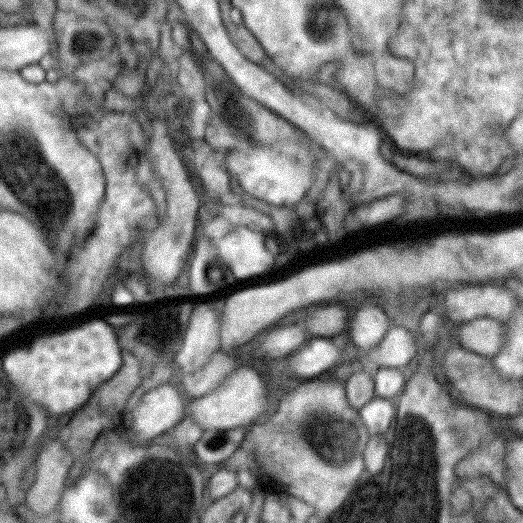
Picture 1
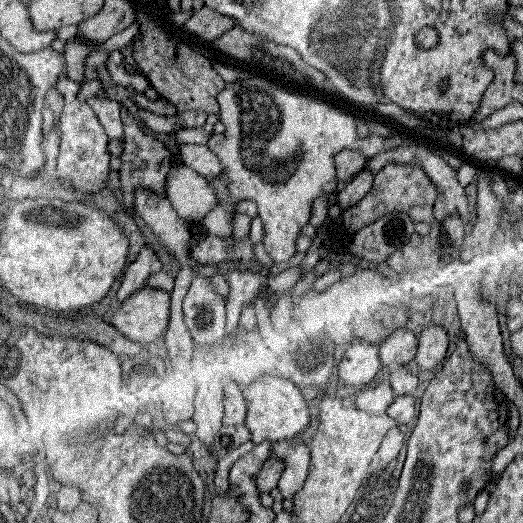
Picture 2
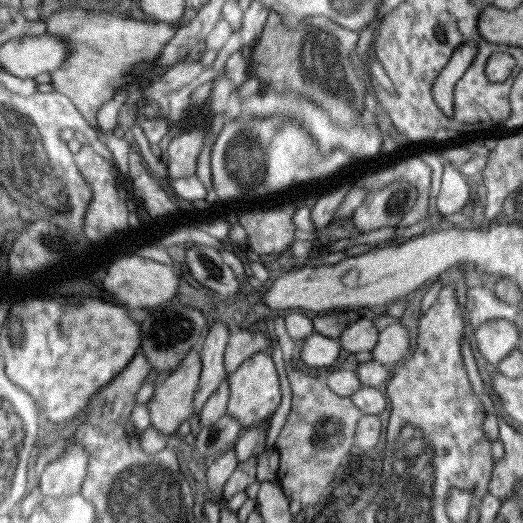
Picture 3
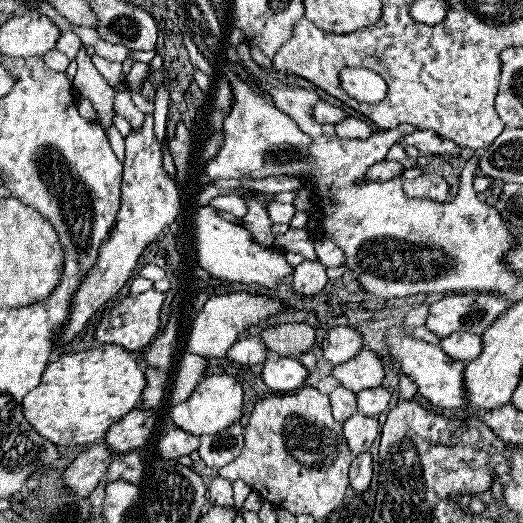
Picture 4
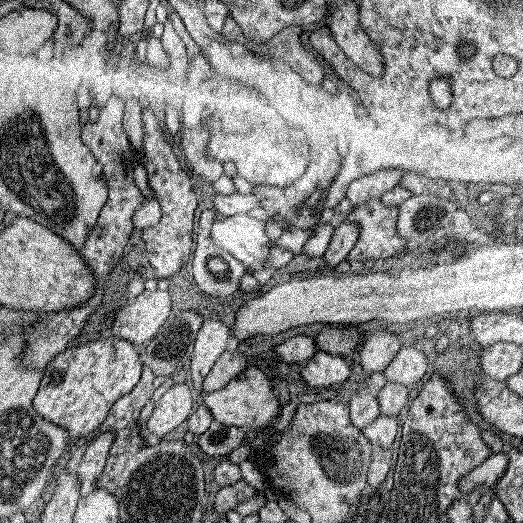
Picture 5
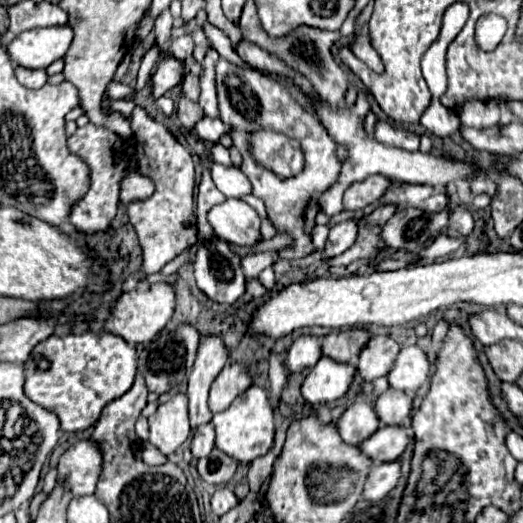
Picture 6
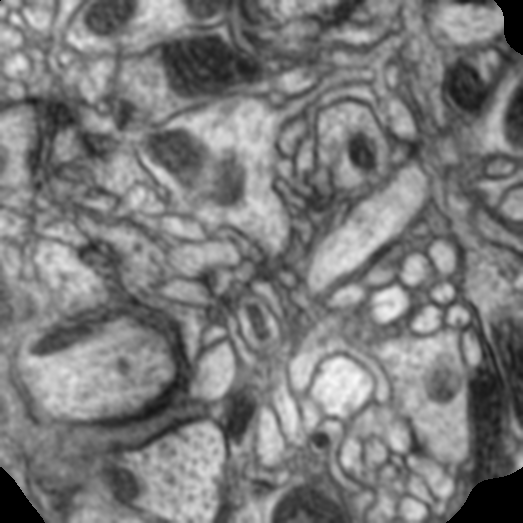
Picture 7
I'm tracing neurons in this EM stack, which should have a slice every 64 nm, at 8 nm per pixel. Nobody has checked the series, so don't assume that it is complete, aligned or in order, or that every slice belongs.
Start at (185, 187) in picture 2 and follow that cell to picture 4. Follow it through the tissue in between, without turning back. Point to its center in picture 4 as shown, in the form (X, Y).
(228, 256)

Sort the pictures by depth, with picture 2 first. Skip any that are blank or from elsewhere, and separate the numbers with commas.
2, 7, 3, 6, 5, 1, 4

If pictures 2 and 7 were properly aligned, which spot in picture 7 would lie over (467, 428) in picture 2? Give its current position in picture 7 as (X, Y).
(522, 296)

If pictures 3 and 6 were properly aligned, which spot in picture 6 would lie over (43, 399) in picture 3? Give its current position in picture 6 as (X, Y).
(60, 411)

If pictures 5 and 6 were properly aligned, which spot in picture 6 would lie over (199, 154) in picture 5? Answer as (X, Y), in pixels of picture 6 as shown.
(201, 130)

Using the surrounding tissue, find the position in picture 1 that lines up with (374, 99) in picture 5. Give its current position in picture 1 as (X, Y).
(396, 121)

